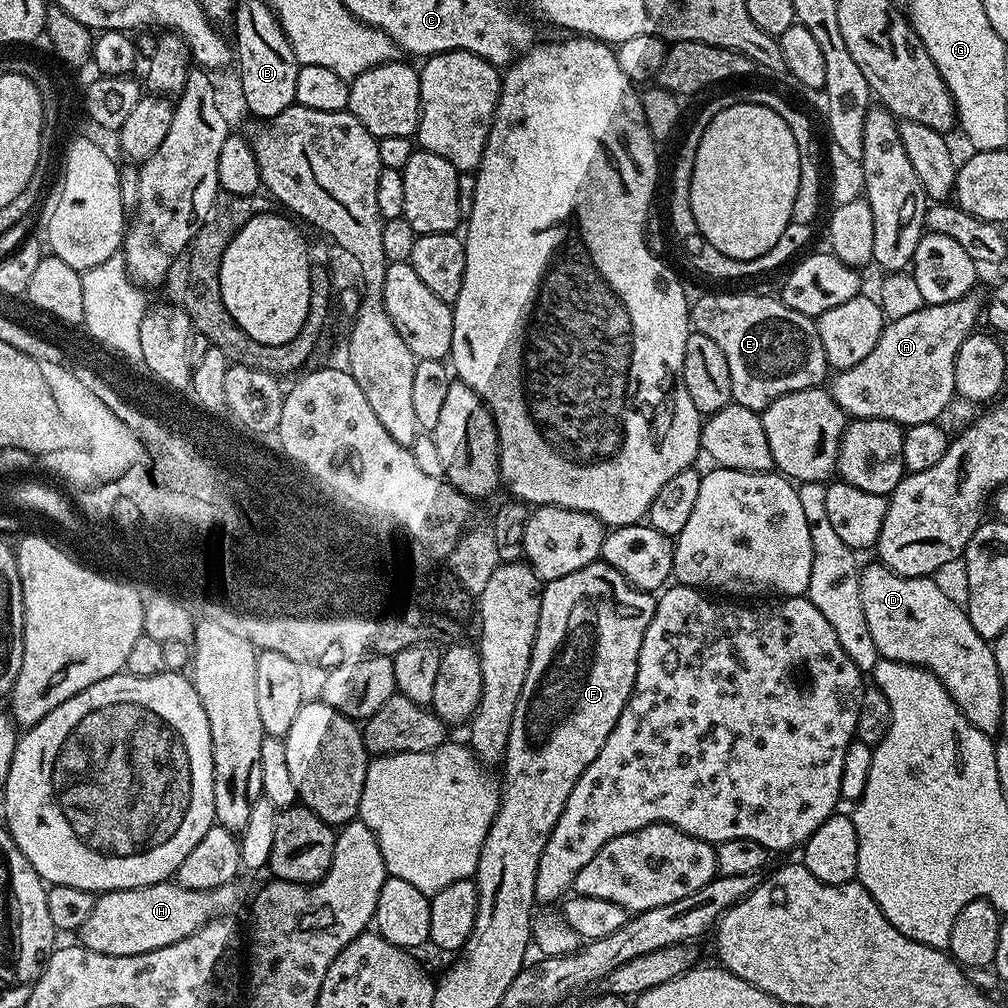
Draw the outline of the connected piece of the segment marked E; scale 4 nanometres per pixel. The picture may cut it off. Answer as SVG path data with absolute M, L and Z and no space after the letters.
M712 292L697 300L695 297L690 304L691 327L706 334L706 338L714 338L718 350L726 357L726 366L730 366L733 401L759 413L774 398L821 387L830 376L815 319L790 310L783 300L772 296L759 296L756 292Z

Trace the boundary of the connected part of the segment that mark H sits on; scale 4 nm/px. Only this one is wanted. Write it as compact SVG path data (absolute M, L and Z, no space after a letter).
M175 882L123 888L97 895L90 918L82 922L79 943L98 954L129 956L146 954L162 946L182 942L194 930L206 926L214 917L232 914L240 904L240 892L235 883L218 886L214 890L186 890Z

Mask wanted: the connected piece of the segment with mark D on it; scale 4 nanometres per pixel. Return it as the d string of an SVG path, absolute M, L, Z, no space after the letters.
M882 563L864 564L859 569L860 590L863 613L870 628L879 655L885 660L916 664L927 668L940 679L942 686L954 698L970 723L987 736L995 737L1000 730L1002 710L1006 707L1006 694L998 674L998 662L993 645L970 626L970 618L963 607L960 608L935 584L932 576L900 576Z

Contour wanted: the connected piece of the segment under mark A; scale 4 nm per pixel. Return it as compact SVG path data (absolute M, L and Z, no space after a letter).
M965 298L945 304L930 304L905 316L889 319L878 338L878 346L874 346L858 366L837 371L831 377L830 391L834 402L838 402L845 417L857 420L892 420L901 426L939 421L944 407L956 396L954 358L958 358L958 346L962 346L977 327L976 315L979 312L981 315L981 305L979 308L972 298Z

